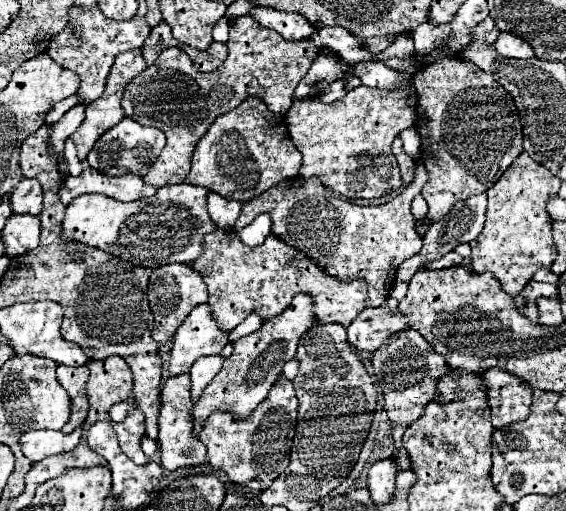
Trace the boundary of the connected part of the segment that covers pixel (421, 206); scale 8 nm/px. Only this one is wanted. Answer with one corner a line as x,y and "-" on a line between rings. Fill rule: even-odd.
420,194
412,200
412,214
414,214
416,220
424,220
426,214
428,214
428,204

